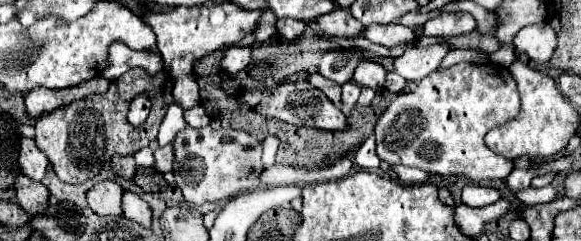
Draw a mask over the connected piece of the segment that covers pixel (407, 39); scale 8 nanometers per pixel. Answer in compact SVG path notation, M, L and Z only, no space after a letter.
M399 23L391 25L369 25L363 33L373 43L379 43L383 47L397 47L397 45L415 45L419 41L419 35L411 31L409 27L403 27Z

